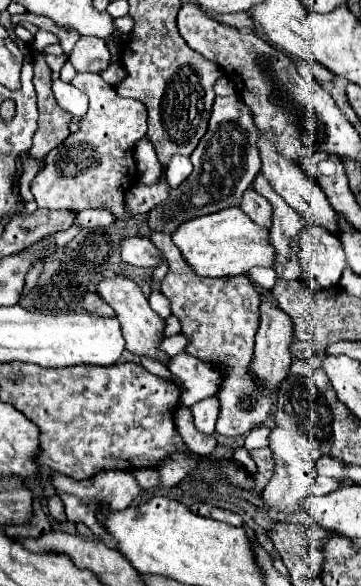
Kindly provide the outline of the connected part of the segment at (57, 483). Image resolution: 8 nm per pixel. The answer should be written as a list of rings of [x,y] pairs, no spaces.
[[[102,470],[98,472],[96,476],[88,478],[88,480],[74,480],[74,478],[68,478],[64,474],[56,474],[54,476],[54,488],[58,492],[58,496],[64,500],[66,504],[66,516],[70,522],[82,522],[86,524],[94,534],[102,536],[102,542],[110,548],[116,548],[114,540],[106,534],[106,530],[98,524],[96,516],[94,516],[94,508],[108,508],[108,510],[124,510],[132,504],[132,500],[140,494],[140,486],[132,480],[130,472],[124,472],[124,470]]]

